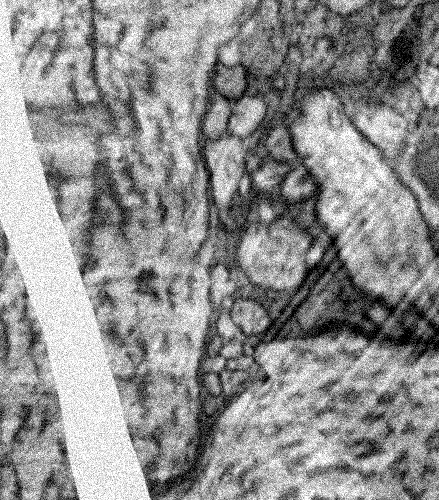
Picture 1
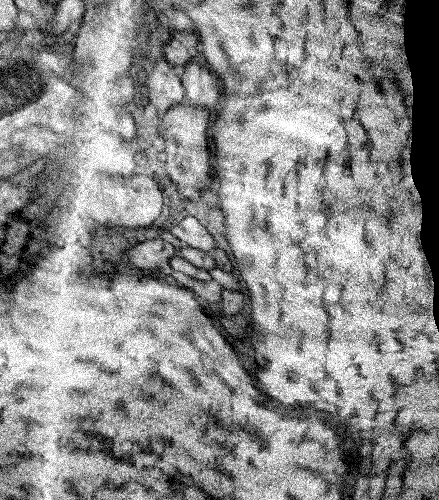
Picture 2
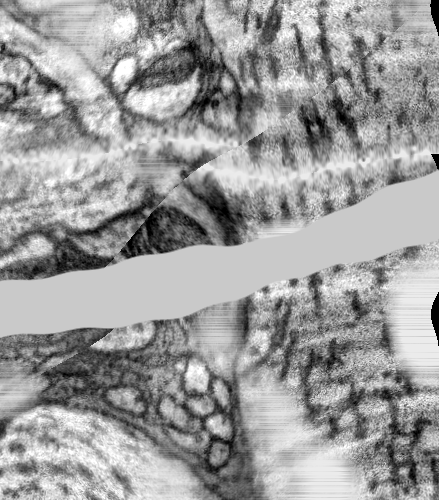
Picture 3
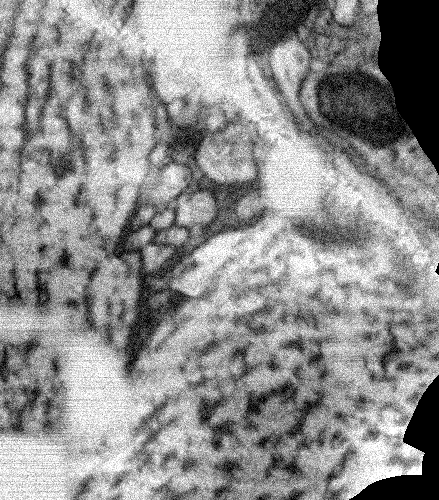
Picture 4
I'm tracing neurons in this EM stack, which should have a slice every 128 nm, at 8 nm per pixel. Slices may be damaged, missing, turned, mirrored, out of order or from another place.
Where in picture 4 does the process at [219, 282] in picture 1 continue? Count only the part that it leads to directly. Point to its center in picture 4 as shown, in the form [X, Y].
[173, 181]

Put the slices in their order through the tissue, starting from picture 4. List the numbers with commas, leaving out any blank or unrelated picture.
4, 1, 2, 3

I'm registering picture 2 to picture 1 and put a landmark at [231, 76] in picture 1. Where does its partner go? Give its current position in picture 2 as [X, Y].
[173, 30]

